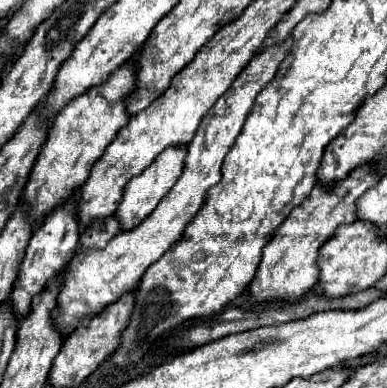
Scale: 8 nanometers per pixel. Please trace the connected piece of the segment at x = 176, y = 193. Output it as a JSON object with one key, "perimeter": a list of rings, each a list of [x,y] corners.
{"perimeter":[[[292,36],[278,46],[266,46],[246,64],[246,68],[238,74],[232,86],[216,100],[210,112],[202,118],[194,140],[188,144],[188,156],[182,176],[146,220],[142,220],[136,228],[114,236],[114,240],[110,240],[102,250],[82,248],[82,246],[78,248],[76,256],[72,258],[66,270],[64,284],[58,294],[58,308],[54,312],[56,324],[64,336],[70,334],[80,320],[98,314],[104,306],[118,300],[118,296],[134,290],[140,284],[140,278],[146,272],[146,268],[154,264],[170,246],[174,246],[182,238],[186,224],[196,216],[196,212],[204,204],[208,188],[220,182],[222,162],[230,152],[230,148],[234,146],[248,114],[252,112],[256,96],[274,78],[278,66],[282,64],[290,48],[292,48]]]}

